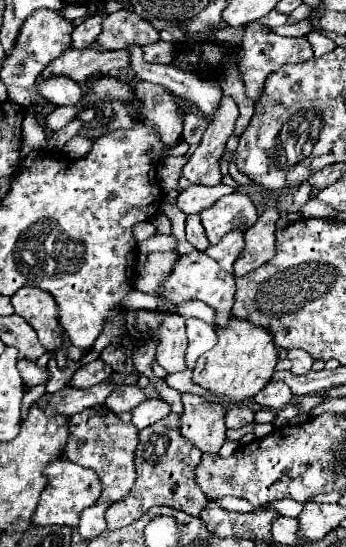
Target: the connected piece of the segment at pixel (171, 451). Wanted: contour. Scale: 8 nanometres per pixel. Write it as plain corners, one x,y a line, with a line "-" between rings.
151,336
143,338
133,348
133,362
135,362
135,368
139,372
143,372
157,386
159,398
167,400
171,404
171,416
167,416
167,418
159,420
159,424
151,424
151,428
143,428
139,432
139,448
135,452
137,480
125,500
119,500
119,502
111,504
111,508
107,508
105,520
107,520
109,530
117,530
117,528
131,524
141,514
145,514
151,506
171,506
175,510
183,510
189,516
199,516
199,512
209,502
195,480
195,466
201,460
201,450
191,440
187,440
183,434
179,434
179,424
181,424
181,416
183,416
181,394
177,390
169,388
165,384
165,380
157,378
151,370
151,364
155,360
155,348
157,348
157,344

